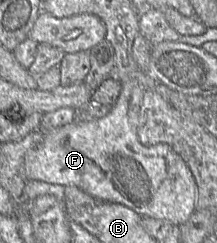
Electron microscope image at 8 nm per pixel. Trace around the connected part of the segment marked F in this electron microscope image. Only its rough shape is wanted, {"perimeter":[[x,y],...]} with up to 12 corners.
{"perimeter":[[143,87],[109,113],[43,132],[39,180],[181,226],[197,185],[169,145],[137,135]]}

